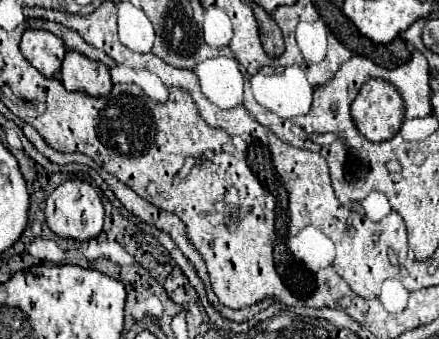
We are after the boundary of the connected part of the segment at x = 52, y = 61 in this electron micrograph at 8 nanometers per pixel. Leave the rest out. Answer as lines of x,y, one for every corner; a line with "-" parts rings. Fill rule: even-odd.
26,30
20,42
22,56
46,78
52,78
66,56
64,42
46,30

